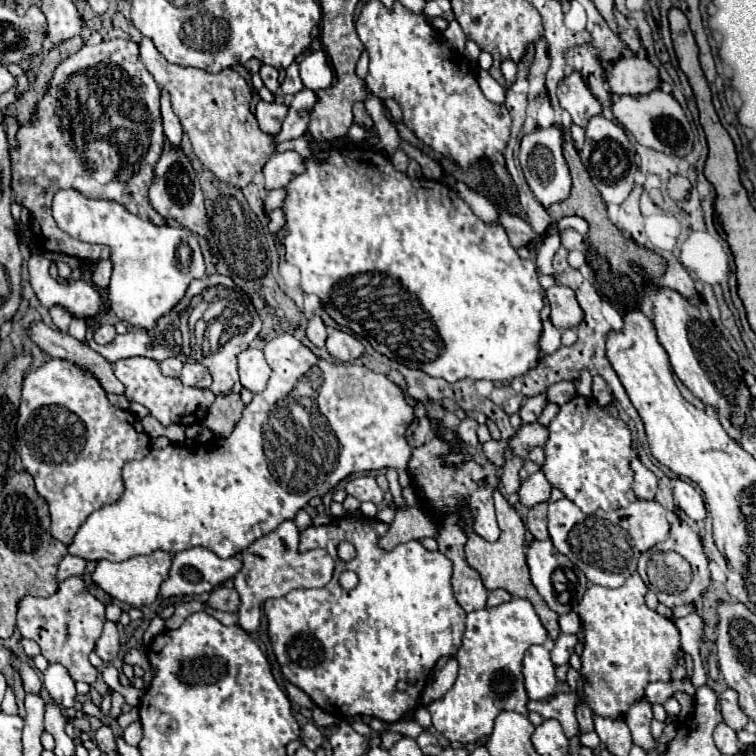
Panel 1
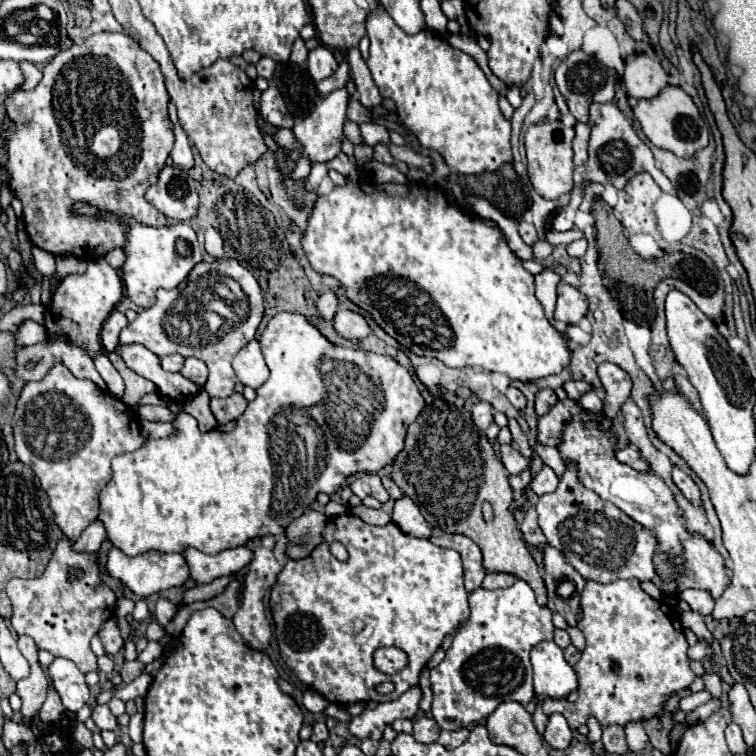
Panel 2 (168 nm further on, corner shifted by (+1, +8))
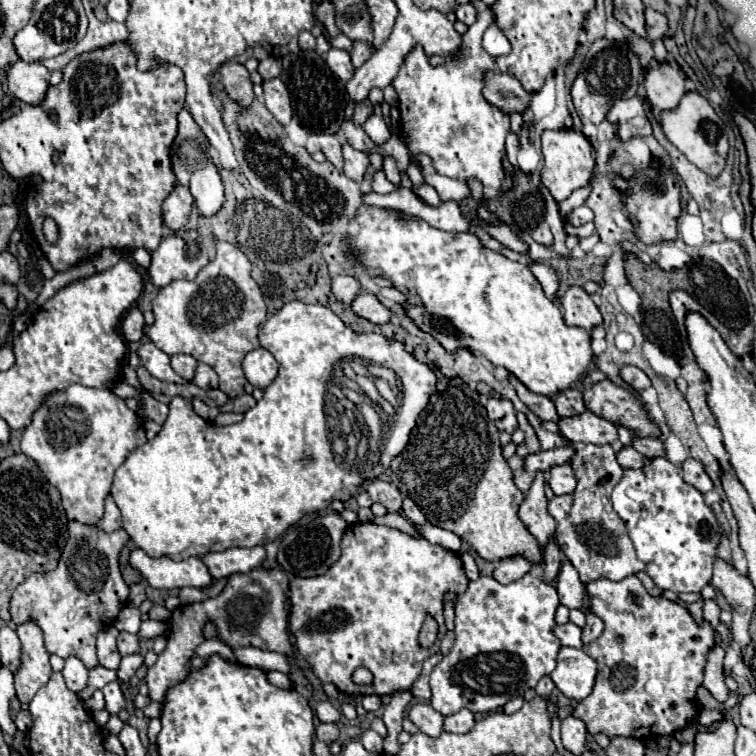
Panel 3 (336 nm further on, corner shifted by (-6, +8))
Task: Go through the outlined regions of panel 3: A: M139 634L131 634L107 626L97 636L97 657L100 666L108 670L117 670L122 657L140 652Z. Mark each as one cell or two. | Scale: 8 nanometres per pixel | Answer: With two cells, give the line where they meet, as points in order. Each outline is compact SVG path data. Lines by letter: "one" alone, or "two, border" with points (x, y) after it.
A: two, border (121, 631), (116, 638), (116, 646), (122, 656)

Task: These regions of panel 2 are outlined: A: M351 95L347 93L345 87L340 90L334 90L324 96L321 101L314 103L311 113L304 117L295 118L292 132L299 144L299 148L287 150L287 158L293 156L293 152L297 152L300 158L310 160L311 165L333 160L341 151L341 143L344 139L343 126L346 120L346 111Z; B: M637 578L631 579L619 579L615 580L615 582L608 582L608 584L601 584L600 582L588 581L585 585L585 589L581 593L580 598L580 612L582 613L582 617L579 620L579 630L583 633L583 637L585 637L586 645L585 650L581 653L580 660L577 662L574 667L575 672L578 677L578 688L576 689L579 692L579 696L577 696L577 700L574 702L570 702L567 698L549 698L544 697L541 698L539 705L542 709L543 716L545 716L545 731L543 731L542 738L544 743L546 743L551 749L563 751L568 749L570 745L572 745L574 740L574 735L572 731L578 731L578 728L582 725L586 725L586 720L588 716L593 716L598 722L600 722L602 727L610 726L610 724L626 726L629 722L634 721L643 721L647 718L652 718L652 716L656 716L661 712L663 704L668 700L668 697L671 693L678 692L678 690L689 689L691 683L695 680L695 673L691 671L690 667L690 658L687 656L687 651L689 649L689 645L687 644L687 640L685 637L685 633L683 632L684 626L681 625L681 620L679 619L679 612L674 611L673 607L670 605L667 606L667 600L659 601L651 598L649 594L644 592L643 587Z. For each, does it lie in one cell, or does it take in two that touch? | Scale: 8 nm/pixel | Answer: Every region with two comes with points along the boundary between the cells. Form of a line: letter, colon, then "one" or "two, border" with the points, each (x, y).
A: one
B: two, border (546, 718), (553, 712), (560, 713), (572, 730)

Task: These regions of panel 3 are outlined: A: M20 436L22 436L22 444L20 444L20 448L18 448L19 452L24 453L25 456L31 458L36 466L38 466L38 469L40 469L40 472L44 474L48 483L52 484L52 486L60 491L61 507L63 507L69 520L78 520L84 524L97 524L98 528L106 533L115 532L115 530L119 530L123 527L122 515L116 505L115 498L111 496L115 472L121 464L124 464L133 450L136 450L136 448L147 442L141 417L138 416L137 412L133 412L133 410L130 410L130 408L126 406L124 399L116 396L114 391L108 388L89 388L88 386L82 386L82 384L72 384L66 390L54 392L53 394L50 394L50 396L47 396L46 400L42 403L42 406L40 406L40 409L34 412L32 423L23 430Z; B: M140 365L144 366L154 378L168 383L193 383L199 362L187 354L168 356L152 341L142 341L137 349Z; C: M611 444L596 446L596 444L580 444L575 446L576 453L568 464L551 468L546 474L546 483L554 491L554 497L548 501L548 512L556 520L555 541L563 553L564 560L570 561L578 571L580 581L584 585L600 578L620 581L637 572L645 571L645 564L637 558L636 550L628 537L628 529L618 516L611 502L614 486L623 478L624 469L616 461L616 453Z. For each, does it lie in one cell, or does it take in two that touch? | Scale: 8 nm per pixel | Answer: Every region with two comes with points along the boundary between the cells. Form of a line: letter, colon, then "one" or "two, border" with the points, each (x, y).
A: two, border (110, 493), (104, 498), (104, 511), (97, 523)
B: two, border (171, 357), (171, 367), (185, 381)
C: two, border (569, 463), (577, 482), (575, 489), (572, 493), (555, 495)

